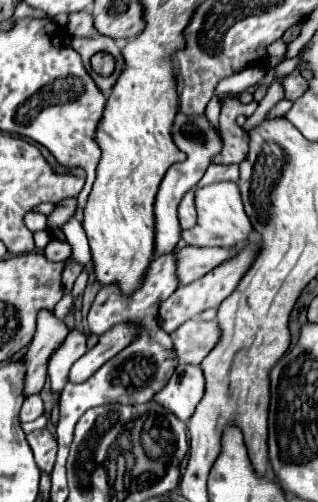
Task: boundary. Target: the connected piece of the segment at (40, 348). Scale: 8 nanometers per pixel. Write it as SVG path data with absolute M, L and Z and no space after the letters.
M42 309L38 313L38 327L36 335L26 351L26 381L24 381L24 393L40 393L44 387L44 381L48 377L48 361L52 353L64 343L68 335L68 329L60 325L60 321L54 317L54 313L48 309Z

